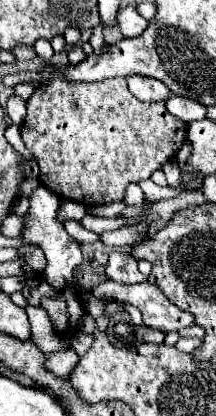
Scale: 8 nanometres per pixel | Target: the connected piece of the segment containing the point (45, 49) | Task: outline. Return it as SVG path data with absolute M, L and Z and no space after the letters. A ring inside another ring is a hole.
M38 40L38 44L34 44L34 50L36 50L36 56L42 58L44 62L48 62L54 56L54 50L48 40Z

